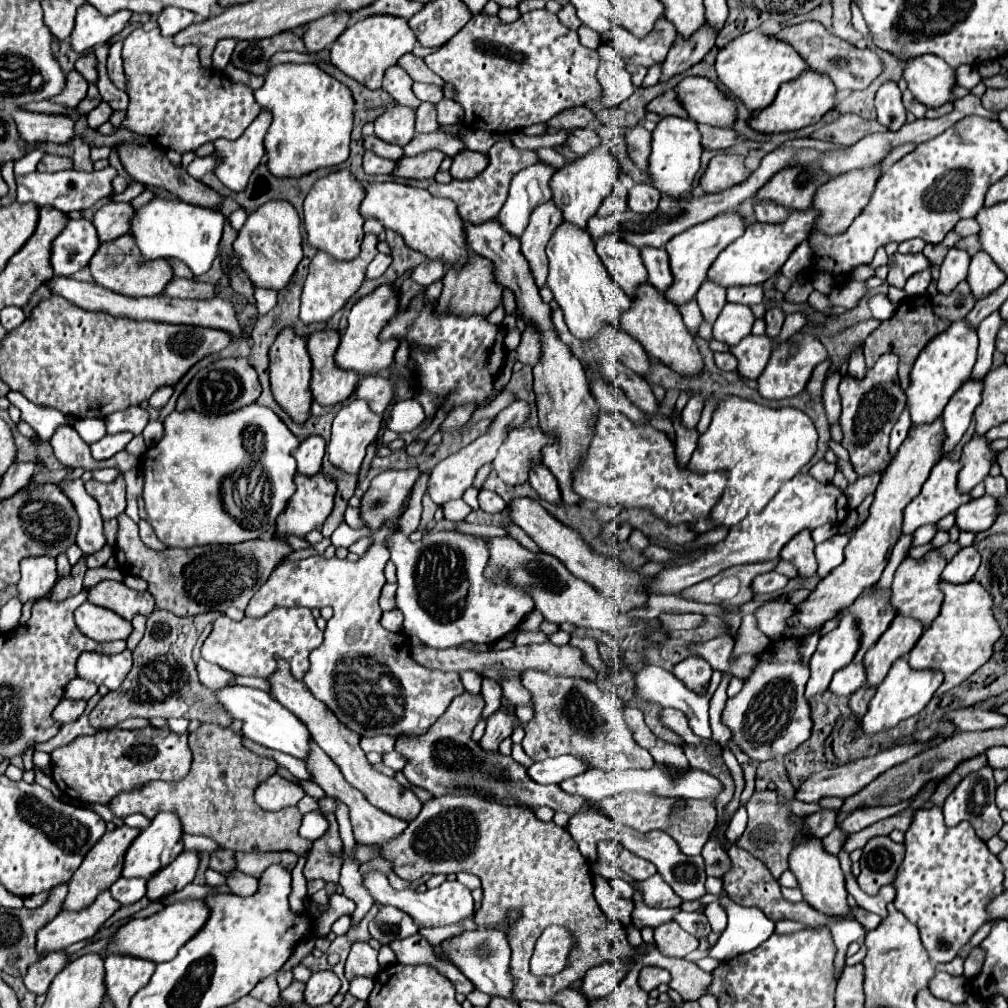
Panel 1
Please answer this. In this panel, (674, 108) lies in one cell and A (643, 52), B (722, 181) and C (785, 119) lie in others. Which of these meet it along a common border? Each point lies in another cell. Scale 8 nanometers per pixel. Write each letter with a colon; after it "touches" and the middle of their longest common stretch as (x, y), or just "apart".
A: apart
B: apart
C: apart

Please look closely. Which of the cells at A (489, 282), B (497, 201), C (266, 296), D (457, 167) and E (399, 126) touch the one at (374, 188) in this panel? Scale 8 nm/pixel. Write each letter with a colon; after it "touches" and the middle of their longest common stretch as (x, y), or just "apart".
A: touches (462, 265)
B: touches (448, 199)
C: apart
D: apart
E: apart

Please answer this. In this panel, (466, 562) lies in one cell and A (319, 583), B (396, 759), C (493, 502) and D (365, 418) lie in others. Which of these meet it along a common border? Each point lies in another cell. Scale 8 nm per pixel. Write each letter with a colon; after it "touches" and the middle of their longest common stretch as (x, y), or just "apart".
A: touches (388, 548)
B: apart
C: apart
D: apart

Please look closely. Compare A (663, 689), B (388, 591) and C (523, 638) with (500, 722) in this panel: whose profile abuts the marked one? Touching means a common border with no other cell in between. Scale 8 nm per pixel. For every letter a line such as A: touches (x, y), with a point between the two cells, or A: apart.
A: apart
B: apart
C: apart

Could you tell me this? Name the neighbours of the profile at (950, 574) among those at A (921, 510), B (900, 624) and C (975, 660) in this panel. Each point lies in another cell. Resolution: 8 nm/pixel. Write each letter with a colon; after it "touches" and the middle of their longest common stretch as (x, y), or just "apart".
A: apart
B: apart
C: touches (955, 583)

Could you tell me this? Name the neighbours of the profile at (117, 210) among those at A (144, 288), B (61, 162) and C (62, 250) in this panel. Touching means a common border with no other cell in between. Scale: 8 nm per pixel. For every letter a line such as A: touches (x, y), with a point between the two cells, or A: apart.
A: touches (115, 238)
B: apart
C: touches (96, 230)

